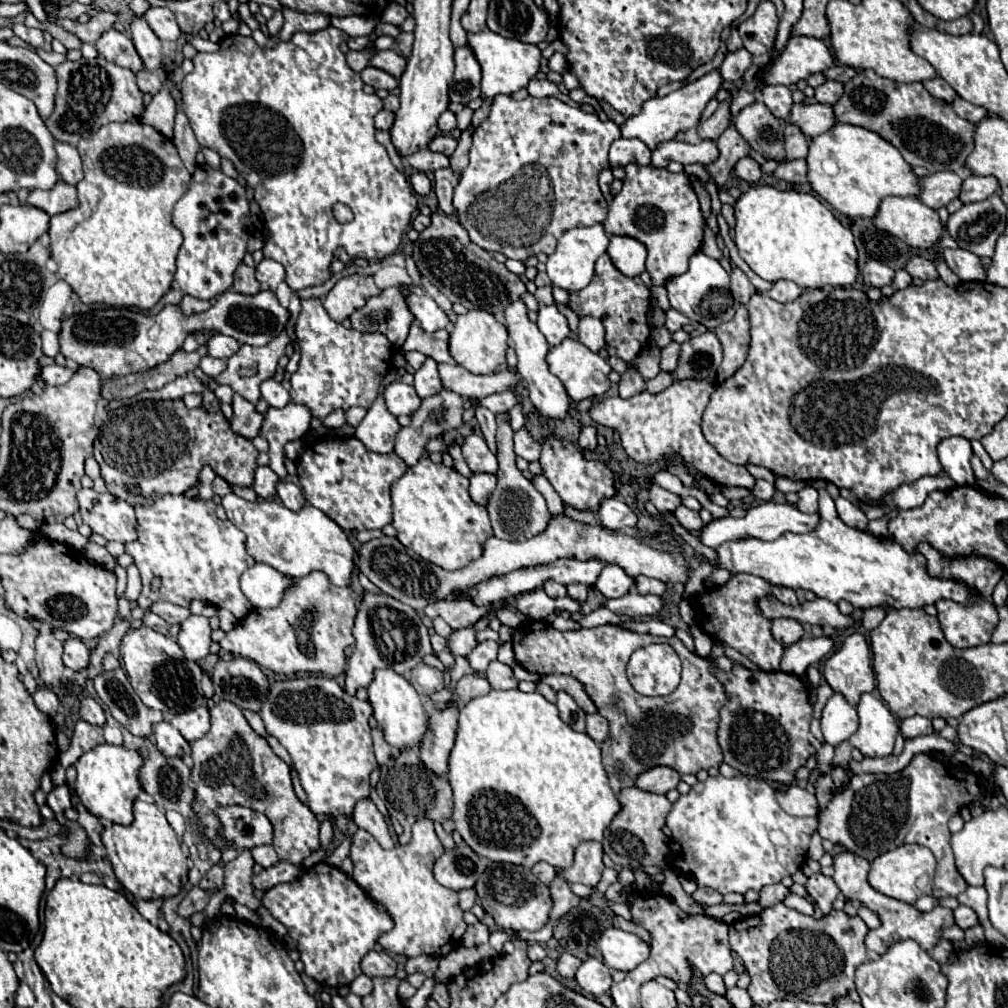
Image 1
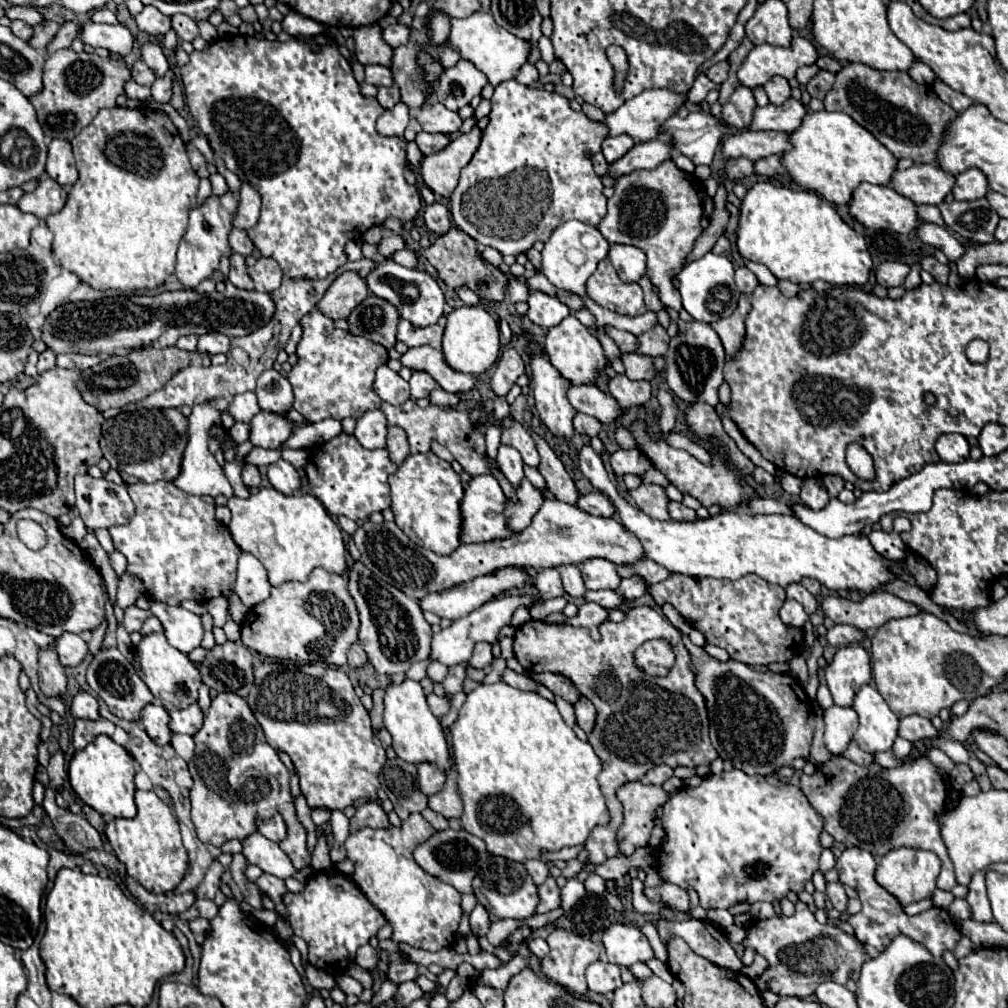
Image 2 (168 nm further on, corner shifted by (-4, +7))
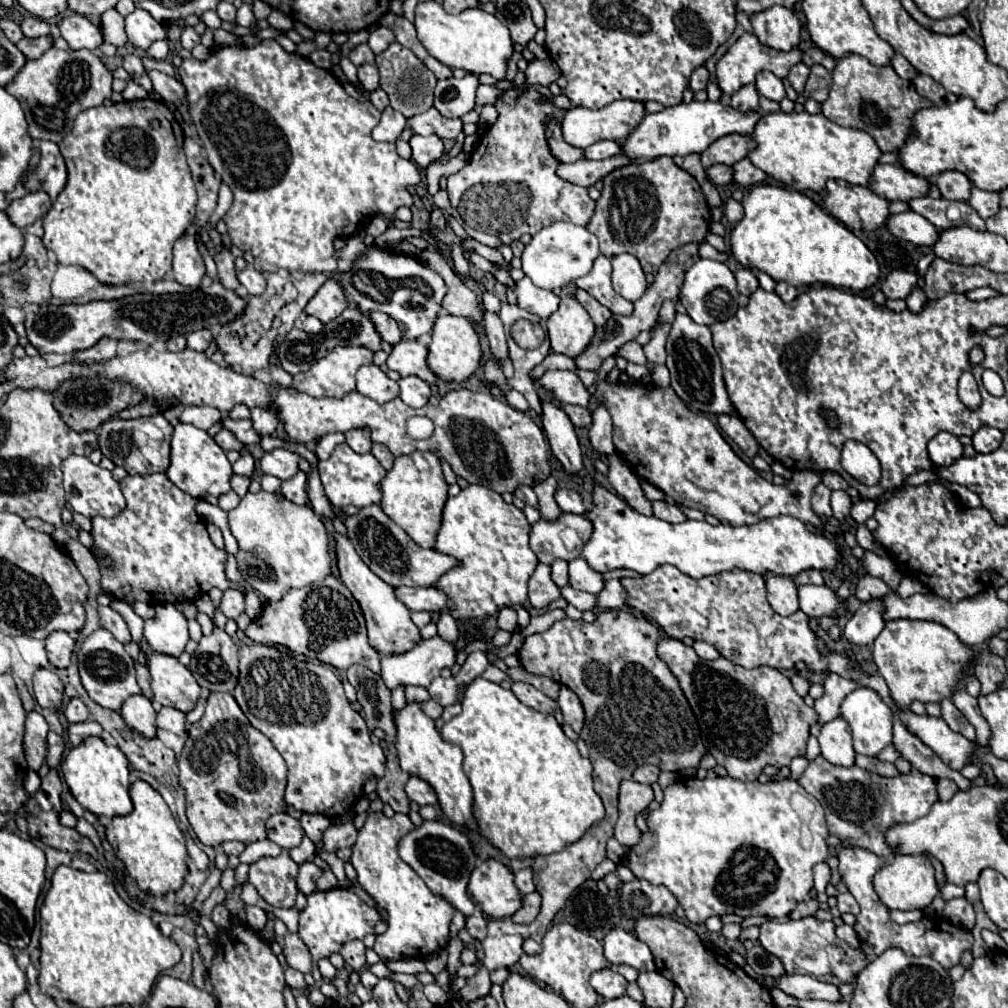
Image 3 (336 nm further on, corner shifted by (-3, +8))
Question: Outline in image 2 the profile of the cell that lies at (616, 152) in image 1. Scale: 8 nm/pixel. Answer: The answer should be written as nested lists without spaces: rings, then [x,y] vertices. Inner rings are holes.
[[[626,134],[610,136],[602,144],[602,154],[612,164],[614,160],[620,160],[632,146],[634,146],[634,140],[630,140],[630,136],[626,136]]]

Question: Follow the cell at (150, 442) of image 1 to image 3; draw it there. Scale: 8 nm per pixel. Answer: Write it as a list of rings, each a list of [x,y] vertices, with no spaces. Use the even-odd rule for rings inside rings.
[[[163,415],[139,417],[139,419],[109,419],[97,431],[99,449],[115,465],[123,467],[129,475],[147,475],[147,473],[165,473],[169,467],[171,451],[171,433],[173,427]]]

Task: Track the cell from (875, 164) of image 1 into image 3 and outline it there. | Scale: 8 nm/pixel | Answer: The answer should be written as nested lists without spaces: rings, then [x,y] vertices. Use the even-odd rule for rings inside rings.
[[[807,111],[767,113],[757,121],[751,139],[755,141],[755,147],[749,151],[747,159],[757,169],[795,191],[809,189],[819,195],[825,193],[827,179],[843,179],[853,185],[867,185],[871,171],[881,157],[873,137],[865,131],[841,127],[823,115],[809,115]]]

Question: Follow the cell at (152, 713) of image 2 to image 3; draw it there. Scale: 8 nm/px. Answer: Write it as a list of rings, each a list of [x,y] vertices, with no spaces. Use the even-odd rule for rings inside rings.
[[[131,695],[129,699],[125,699],[125,703],[119,709],[119,715],[137,733],[145,737],[155,737],[157,713],[153,709],[153,703],[145,695]]]

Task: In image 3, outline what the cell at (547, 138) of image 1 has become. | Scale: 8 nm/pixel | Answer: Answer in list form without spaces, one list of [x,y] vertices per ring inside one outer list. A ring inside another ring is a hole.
[[[509,89],[503,97],[499,97],[499,101],[495,103],[499,111],[495,125],[479,139],[467,165],[459,173],[449,175],[447,193],[455,219],[463,225],[463,229],[471,239],[495,249],[501,245],[509,245],[513,239],[519,239],[523,233],[535,235],[539,229],[555,221],[569,221],[585,227],[595,211],[595,201],[589,199],[585,187],[567,183],[555,175],[559,161],[551,155],[547,147],[545,123],[551,117],[555,117],[561,123],[565,111],[553,107],[551,103],[539,103],[537,97],[539,97],[537,91],[527,91],[519,95],[519,89]]]

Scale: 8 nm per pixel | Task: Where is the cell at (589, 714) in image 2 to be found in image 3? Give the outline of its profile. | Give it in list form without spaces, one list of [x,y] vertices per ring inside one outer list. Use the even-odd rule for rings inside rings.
[[[561,685],[559,697],[557,697],[557,705],[559,705],[561,713],[563,713],[565,723],[571,725],[575,733],[579,733],[583,729],[583,719],[585,719],[585,713],[583,713],[579,697],[571,689],[567,689],[567,687]]]

